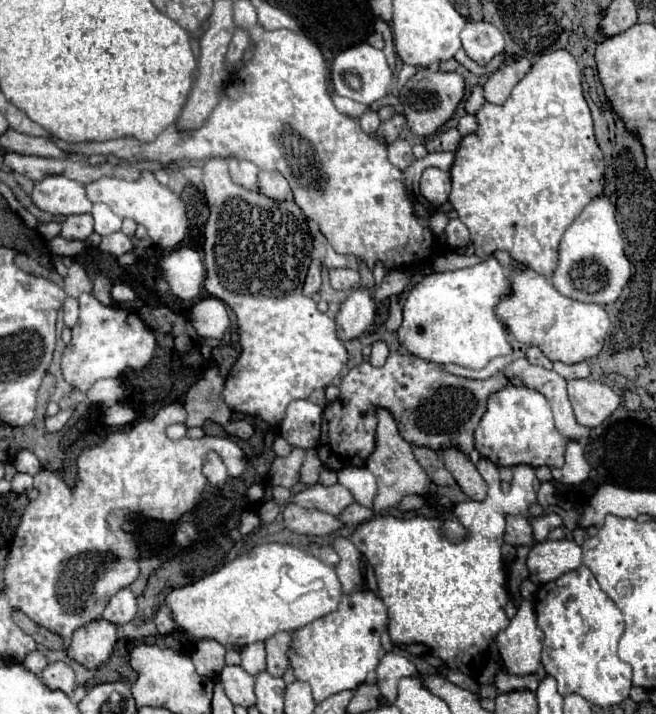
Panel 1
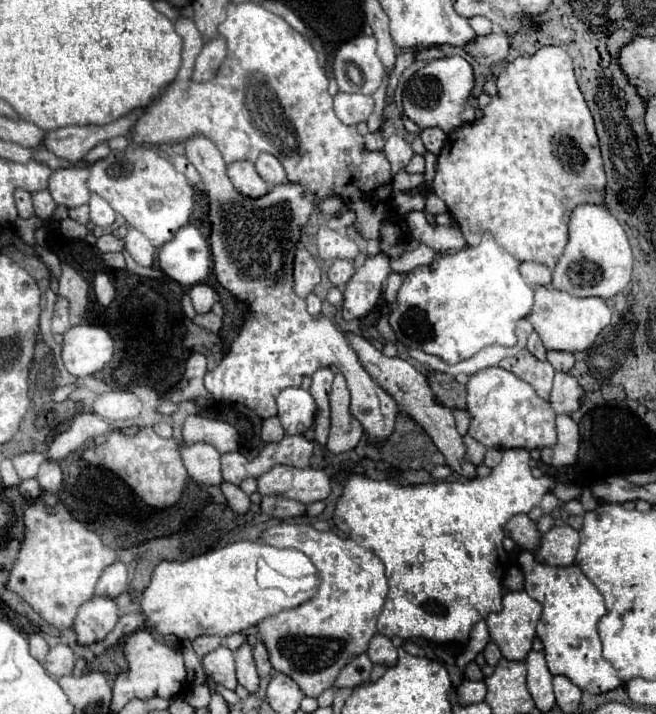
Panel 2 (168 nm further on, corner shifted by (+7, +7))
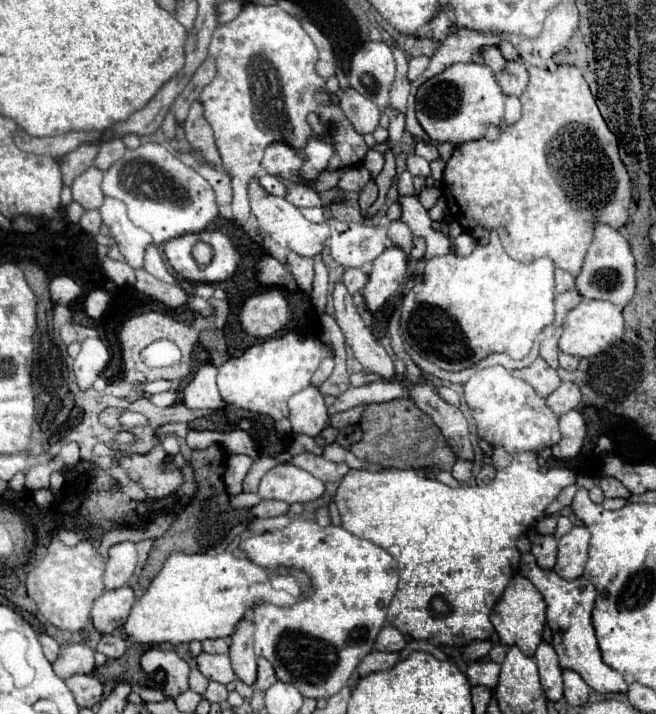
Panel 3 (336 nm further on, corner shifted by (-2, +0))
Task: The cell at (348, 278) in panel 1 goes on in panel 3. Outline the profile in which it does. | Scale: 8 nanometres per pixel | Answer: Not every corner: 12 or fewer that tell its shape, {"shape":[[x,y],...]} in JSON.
{"shape":[[348,268],[342,282],[350,294],[362,292],[368,276],[358,268]]}

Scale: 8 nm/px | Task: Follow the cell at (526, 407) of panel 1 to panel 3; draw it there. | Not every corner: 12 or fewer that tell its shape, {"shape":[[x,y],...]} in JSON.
{"shape":[[502,366],[464,384],[478,436],[510,454],[560,442],[558,416]]}

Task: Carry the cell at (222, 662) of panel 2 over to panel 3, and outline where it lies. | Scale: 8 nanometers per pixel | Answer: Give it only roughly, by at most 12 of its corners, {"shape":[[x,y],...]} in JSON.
{"shape":[[198,654],[198,670],[220,684],[236,680],[228,654]]}

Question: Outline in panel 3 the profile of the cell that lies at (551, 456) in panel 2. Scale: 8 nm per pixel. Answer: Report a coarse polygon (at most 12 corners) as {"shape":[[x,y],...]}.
{"shape":[[578,410],[560,416],[562,440],[552,446],[558,460],[574,458],[586,437]]}

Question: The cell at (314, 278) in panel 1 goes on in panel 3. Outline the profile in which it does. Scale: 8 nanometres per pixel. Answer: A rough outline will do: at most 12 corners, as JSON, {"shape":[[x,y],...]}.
{"shape":[[294,252],[286,256],[298,286],[308,294],[314,280],[314,260]]}

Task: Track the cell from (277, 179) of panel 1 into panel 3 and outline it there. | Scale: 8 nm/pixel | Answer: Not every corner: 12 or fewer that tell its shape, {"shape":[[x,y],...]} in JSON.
{"shape":[[272,142],[262,160],[268,174],[296,176],[300,152]]}

